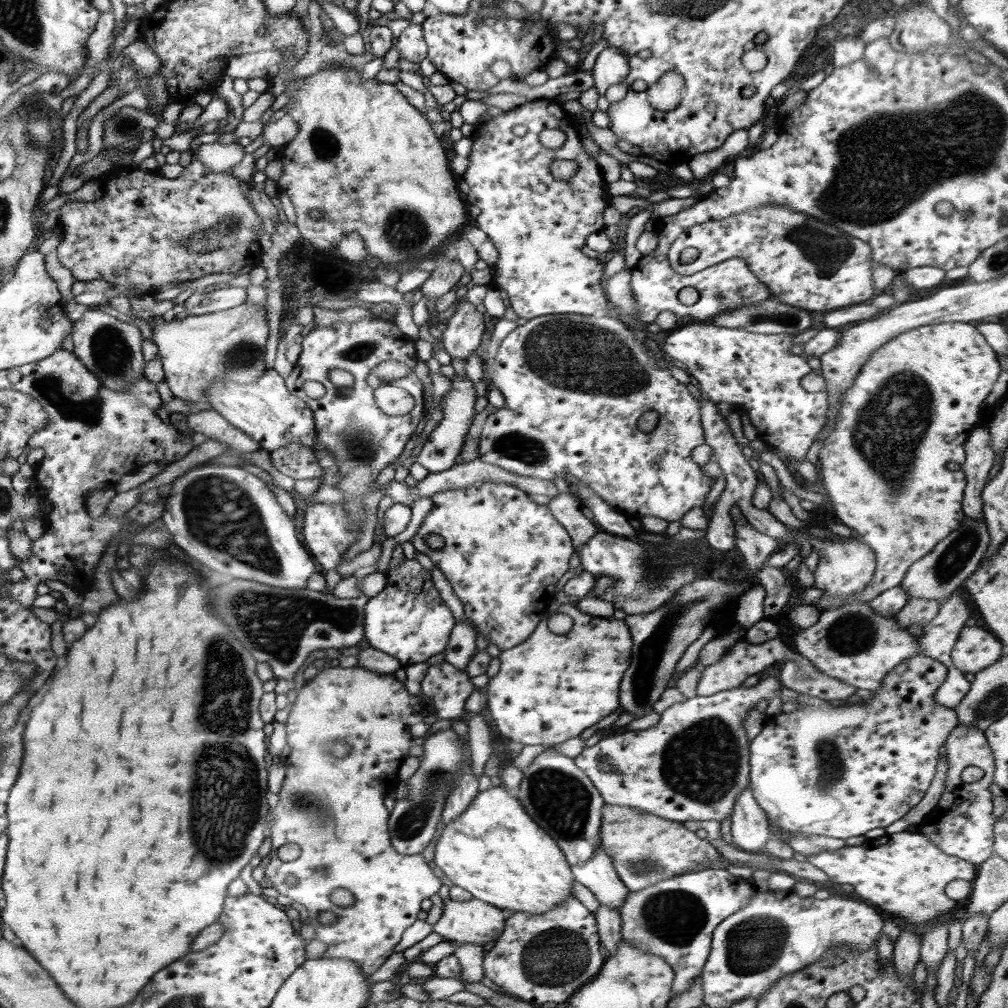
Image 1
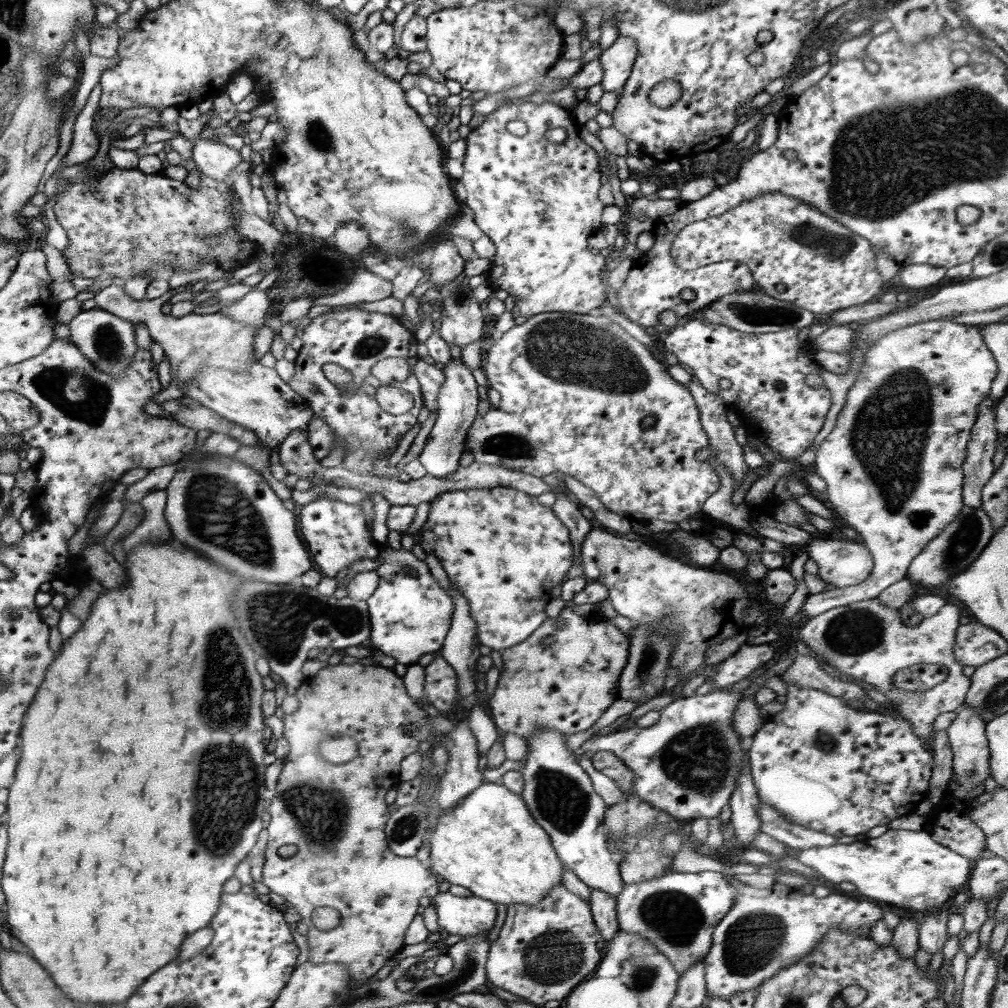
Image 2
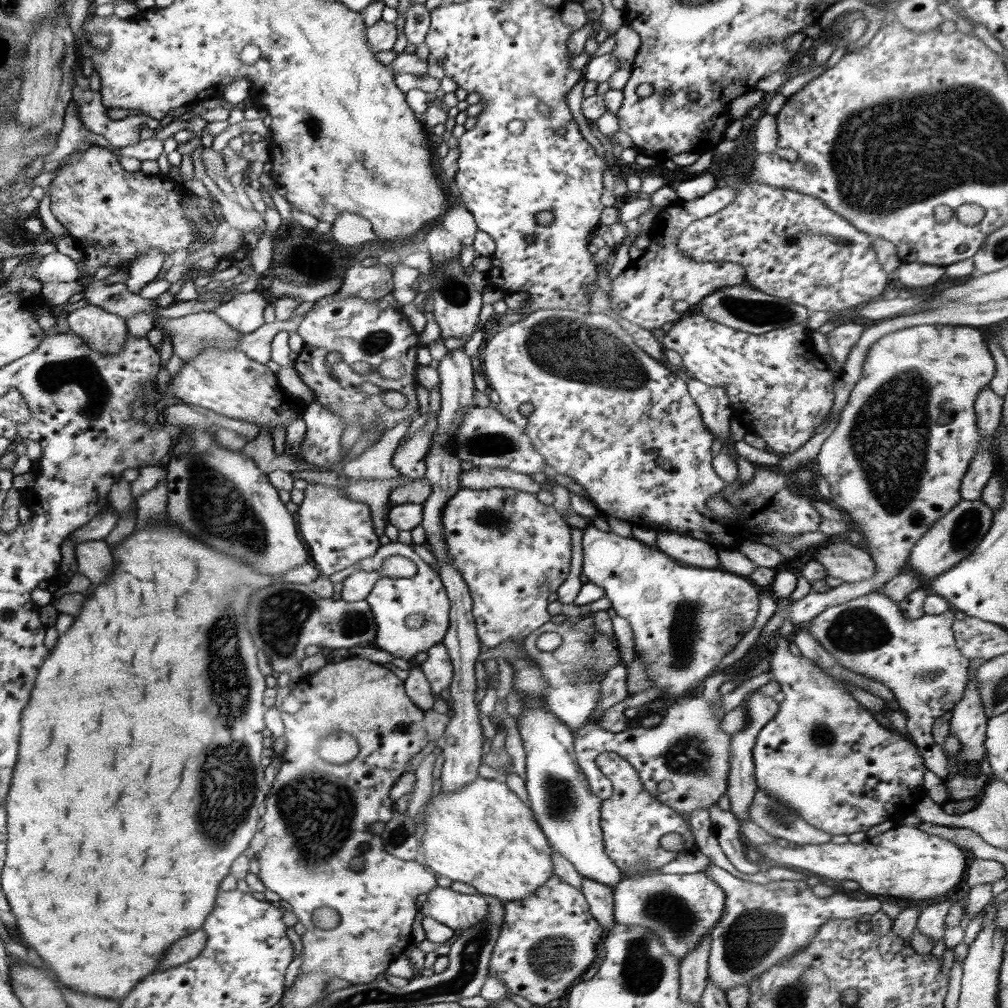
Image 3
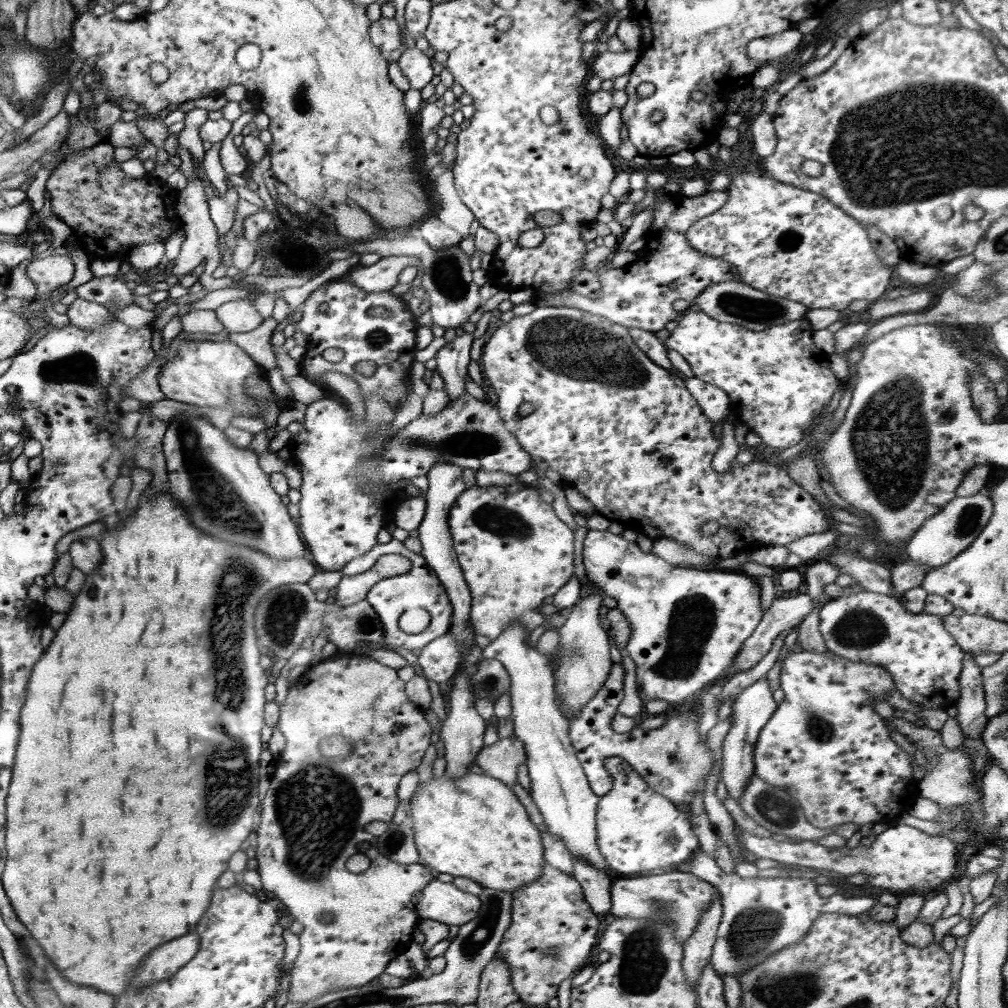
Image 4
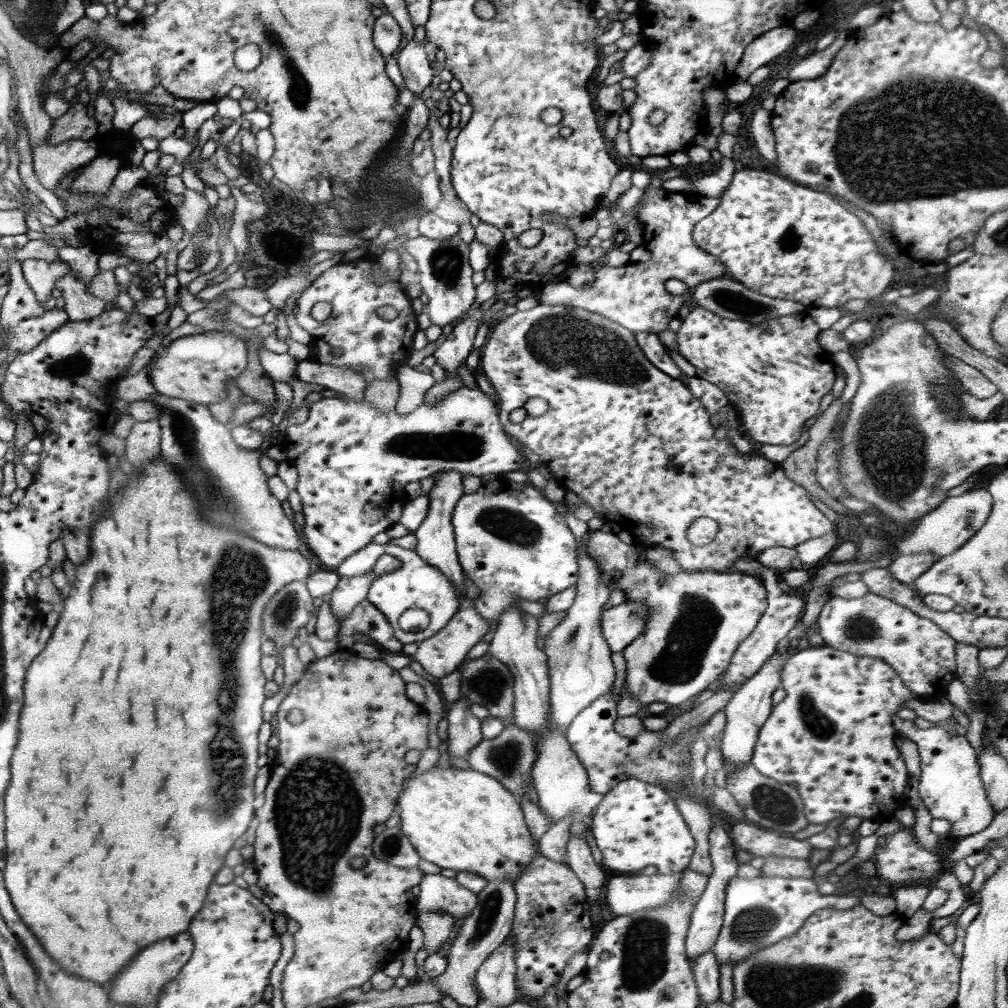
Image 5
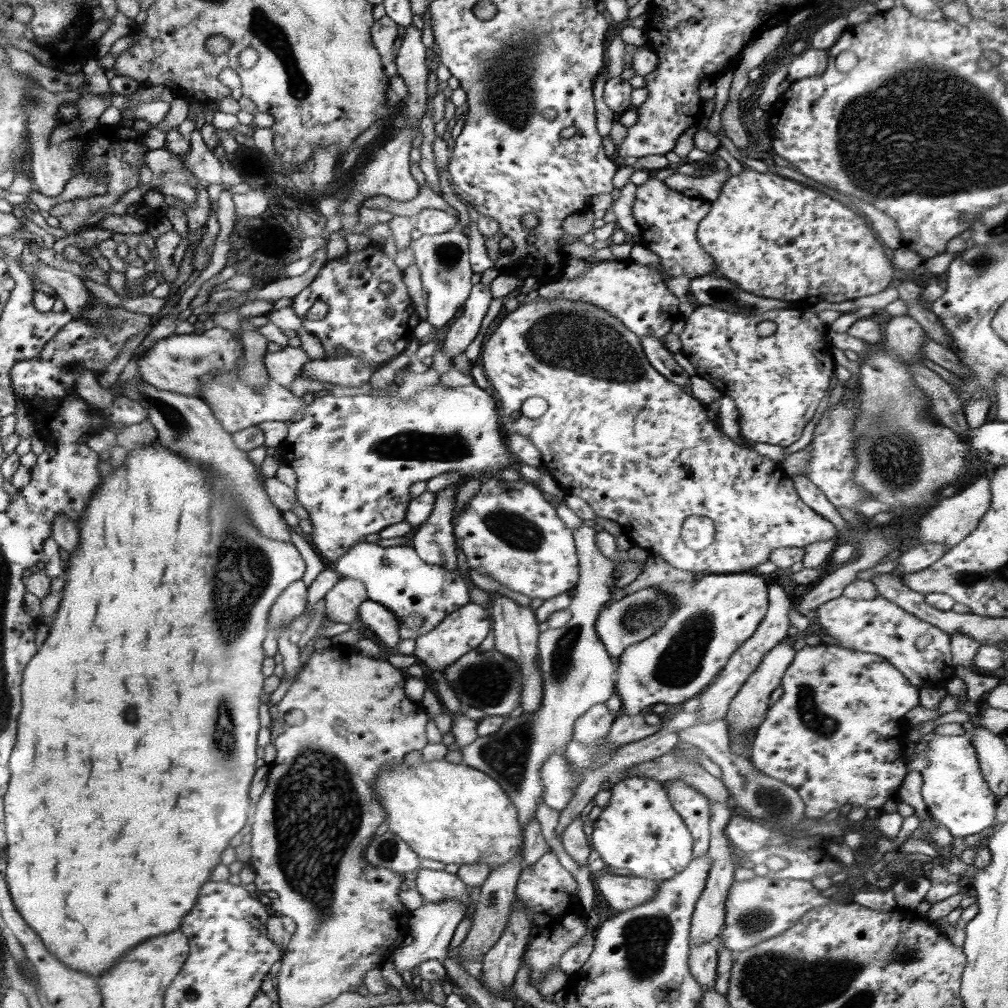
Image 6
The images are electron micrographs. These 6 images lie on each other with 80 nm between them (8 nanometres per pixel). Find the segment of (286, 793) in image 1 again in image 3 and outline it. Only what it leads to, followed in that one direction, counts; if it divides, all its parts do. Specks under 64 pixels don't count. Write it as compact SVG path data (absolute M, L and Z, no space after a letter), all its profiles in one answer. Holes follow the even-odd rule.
M349 656L336 663L327 663L326 666L320 668L318 672L312 675L304 675L301 682L292 689L291 694L300 700L300 710L296 714L287 714L280 711L281 720L284 726L284 734L286 737L286 747L283 751L281 762L282 768L280 770L286 770L286 772L278 772L276 780L274 780L274 786L272 786L272 792L266 800L266 814L262 816L264 820L264 826L262 826L262 832L266 834L266 845L262 848L262 851L257 853L257 857L260 862L260 873L258 876L262 880L264 886L272 892L276 892L280 898L282 898L282 904L292 906L296 910L292 910L300 924L306 927L306 933L301 936L303 944L303 957L300 972L309 973L314 971L324 971L325 975L331 980L332 978L342 978L342 980L348 980L352 985L366 984L376 979L378 974L382 974L388 968L388 965L398 956L400 956L406 948L411 945L411 933L414 928L415 916L419 913L416 905L418 903L417 898L420 894L428 894L436 885L436 876L427 866L420 865L417 861L397 859L396 856L391 855L384 850L384 843L381 839L381 835L370 832L370 824L374 822L387 823L392 817L395 811L394 800L390 799L390 790L400 779L401 774L404 772L413 772L418 768L418 765L422 762L422 759L430 754L436 747L436 741L428 742L426 735L426 729L421 725L422 718L424 718L424 711L420 710L416 704L414 704L408 696L405 694L404 681L397 678L395 674L388 670L383 665L375 664L370 660L364 660L364 658L357 658ZM348 732L356 739L359 744L359 753L354 760L347 762L346 764L330 764L319 757L318 747L319 743L332 733ZM356 856L365 857L364 867L356 871L350 867L350 860L356 858ZM322 906L330 906L334 908L342 922L340 926L332 928L332 930L322 930L322 928L316 928L312 924L312 912L316 908L322 908Z

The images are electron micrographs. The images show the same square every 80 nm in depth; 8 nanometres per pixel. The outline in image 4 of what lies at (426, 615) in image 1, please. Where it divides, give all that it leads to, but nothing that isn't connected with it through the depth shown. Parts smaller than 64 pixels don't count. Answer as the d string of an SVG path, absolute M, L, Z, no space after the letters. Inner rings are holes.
M392 539L385 544L377 542L376 546L373 546L362 556L357 556L355 559L349 560L348 564L345 564L344 568L340 571L346 576L362 574L362 572L366 572L375 563L378 556L382 555L402 555L412 561L412 568L408 572L390 576L373 584L365 598L372 605L372 608L379 616L380 622L383 624L384 645L386 644L389 649L404 648L409 651L422 649L432 642L432 640L446 634L450 629L453 621L453 610L446 589L437 580L437 575L433 572L433 569L424 562L422 555L406 549L402 541L396 539ZM412 608L423 608L431 616L426 630L415 635L404 632L397 624L398 617L401 613Z

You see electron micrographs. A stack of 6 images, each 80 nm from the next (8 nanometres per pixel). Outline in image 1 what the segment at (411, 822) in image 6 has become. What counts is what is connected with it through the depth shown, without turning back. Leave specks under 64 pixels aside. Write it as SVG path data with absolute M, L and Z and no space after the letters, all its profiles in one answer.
M494 783L484 792L478 792L472 804L456 820L446 824L437 840L432 865L445 874L444 880L466 889L473 898L510 912L544 914L573 896L575 882L570 865L559 844L524 810L520 801L508 794L504 786Z

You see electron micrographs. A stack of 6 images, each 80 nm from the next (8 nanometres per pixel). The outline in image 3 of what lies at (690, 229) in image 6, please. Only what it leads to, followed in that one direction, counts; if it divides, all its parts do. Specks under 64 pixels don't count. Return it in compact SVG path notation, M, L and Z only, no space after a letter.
M734 186L716 187L704 197L690 201L677 199L672 205L660 210L648 232L651 239L648 248L638 260L631 261L626 271L612 280L612 297L608 298L610 310L622 320L628 320L647 331L652 331L664 326L666 322L674 323L682 318L683 314L672 308L675 302L686 301L691 307L717 290L747 284L742 265L726 261L696 262L678 249L678 240L691 222L727 208L734 202L736 191L738 188Z

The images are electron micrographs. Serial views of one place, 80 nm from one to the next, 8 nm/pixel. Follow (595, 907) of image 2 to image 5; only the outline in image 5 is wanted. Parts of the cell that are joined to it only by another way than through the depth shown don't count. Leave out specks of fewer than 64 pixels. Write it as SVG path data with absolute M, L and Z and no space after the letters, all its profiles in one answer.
M570 833L566 859L566 865L582 882L589 904L600 902L608 874L605 873L603 866L594 861L584 836Z

